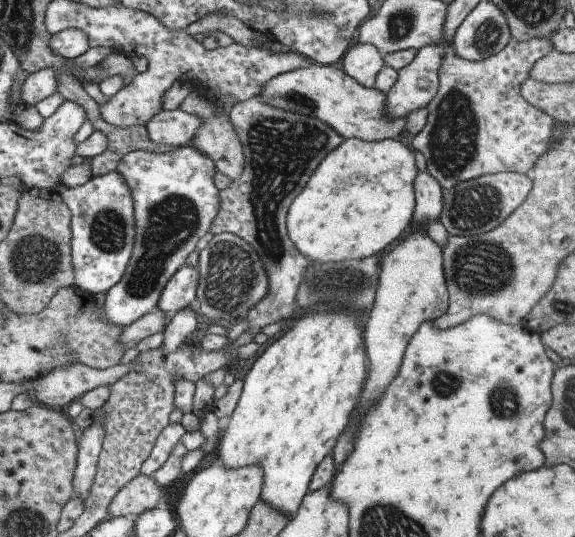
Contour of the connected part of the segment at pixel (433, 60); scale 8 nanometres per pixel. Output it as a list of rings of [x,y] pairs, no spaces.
[[[423,47],[413,60],[397,71],[394,85],[385,93],[385,112],[389,118],[404,116],[409,111],[426,107],[437,90],[436,71],[443,47]]]

